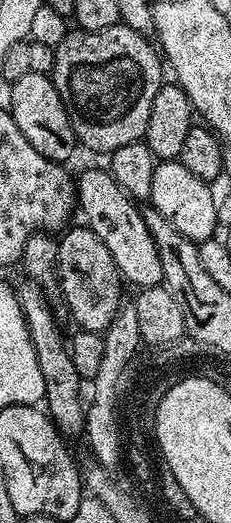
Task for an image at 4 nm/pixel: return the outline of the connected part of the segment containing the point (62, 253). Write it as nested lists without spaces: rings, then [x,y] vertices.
[[[68,228],[58,238],[59,242],[59,288],[63,291],[66,312],[71,312],[80,330],[102,334],[113,323],[124,304],[125,282],[119,275],[119,268],[113,263],[113,255],[105,248],[105,243],[97,239],[91,229]]]

